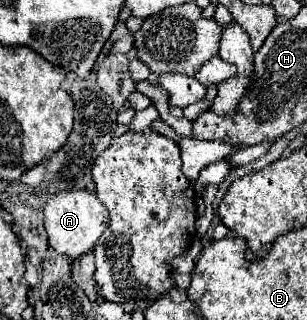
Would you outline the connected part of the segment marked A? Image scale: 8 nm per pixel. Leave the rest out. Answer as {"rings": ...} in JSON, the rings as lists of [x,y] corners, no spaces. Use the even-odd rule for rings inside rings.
{"rings":[[[69,189],[61,191],[47,199],[45,203],[45,229],[49,235],[49,243],[57,253],[69,255],[71,259],[81,257],[83,253],[91,251],[105,231],[109,223],[109,213],[103,203],[95,197],[95,193],[85,189]]]}

